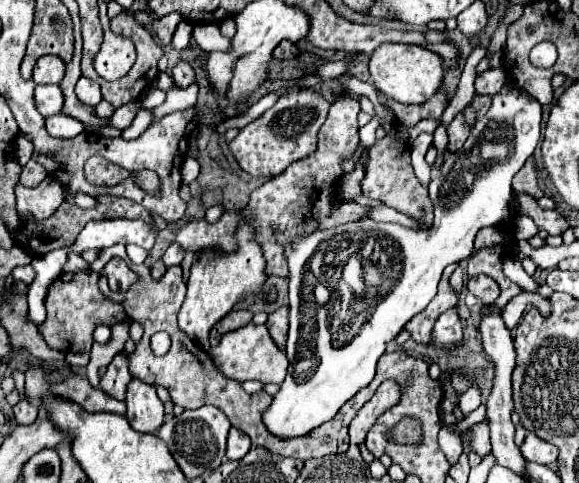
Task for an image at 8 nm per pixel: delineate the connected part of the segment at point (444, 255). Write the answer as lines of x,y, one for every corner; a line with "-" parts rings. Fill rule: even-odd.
501,91
493,97
491,109
485,113
483,119
475,123
471,135
463,143
463,147
455,153
449,153
439,169
439,173
429,183
429,199
435,207
433,225
423,231
411,231
407,227
395,223
377,223
373,219
363,219
347,225
339,225
325,231
315,231
307,237
299,237
287,249
287,263
289,263
289,339
287,339
287,359
289,369
287,377
281,385
281,391
273,397
273,403
263,413
263,423
267,429
277,437
295,437
313,431
321,423
335,417
339,407
347,403
361,387
367,387
375,377
375,365
379,357
385,353
387,343
395,339
401,329
421,313
429,301
437,295
437,285
441,273
451,263
461,263
473,255
473,239
481,227
487,225
505,225
509,219
515,217
515,209
511,203
511,179
523,167
523,163
533,155
535,147
539,145
541,137
541,103
531,99
525,91
-
363,229
367,235
375,237
373,249
373,265
381,273
385,281
385,297
341,297
337,285
345,283
307,283
305,273
307,265
317,251
317,247
335,235

